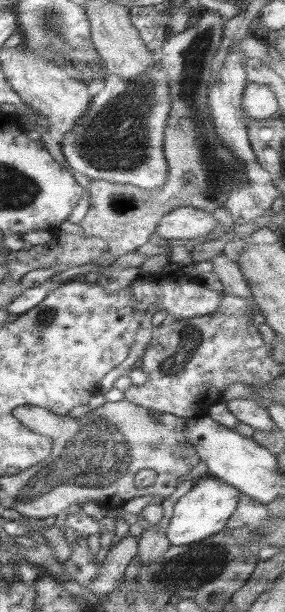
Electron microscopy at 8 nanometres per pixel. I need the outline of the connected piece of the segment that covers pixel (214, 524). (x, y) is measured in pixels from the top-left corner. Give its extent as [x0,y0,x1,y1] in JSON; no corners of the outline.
[165,476,238,546]

